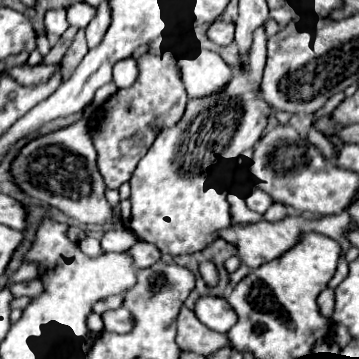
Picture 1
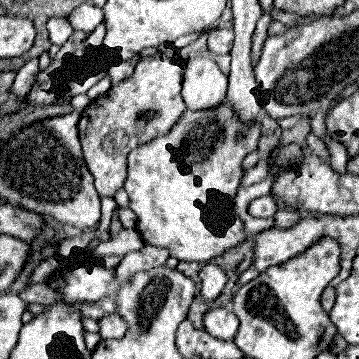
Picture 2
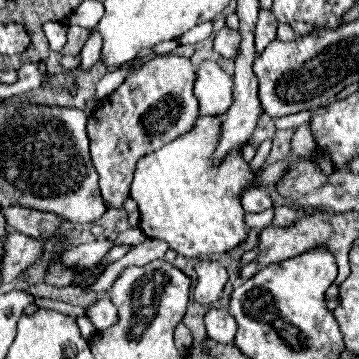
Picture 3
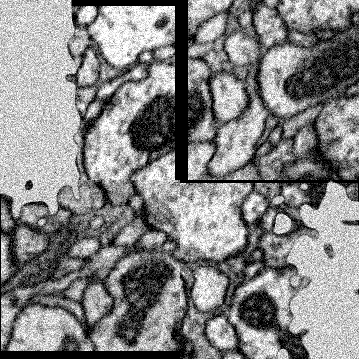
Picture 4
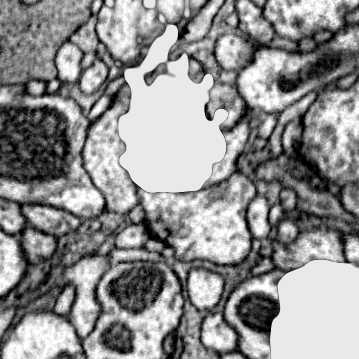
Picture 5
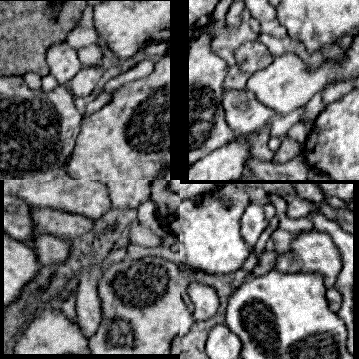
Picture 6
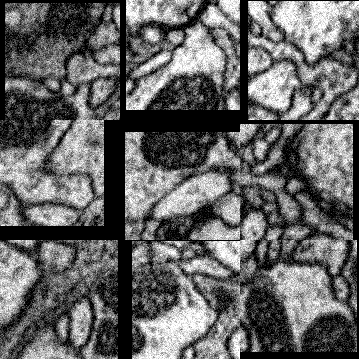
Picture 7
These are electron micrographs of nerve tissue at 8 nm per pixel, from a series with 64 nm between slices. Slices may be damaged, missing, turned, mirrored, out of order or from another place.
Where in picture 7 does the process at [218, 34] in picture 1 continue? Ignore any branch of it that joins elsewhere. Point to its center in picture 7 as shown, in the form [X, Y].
[253, 61]

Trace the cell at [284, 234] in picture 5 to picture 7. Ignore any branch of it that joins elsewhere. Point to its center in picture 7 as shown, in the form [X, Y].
[290, 241]

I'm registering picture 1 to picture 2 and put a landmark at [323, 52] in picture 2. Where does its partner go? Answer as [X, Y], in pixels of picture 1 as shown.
[325, 56]

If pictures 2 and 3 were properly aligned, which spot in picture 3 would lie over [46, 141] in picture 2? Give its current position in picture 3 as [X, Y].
[55, 140]

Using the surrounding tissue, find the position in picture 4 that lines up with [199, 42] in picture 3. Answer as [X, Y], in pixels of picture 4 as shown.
[207, 42]

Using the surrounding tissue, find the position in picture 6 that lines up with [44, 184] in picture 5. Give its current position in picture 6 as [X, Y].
[48, 183]

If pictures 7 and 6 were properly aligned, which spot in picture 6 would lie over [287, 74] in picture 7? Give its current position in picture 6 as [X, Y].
[288, 74]

